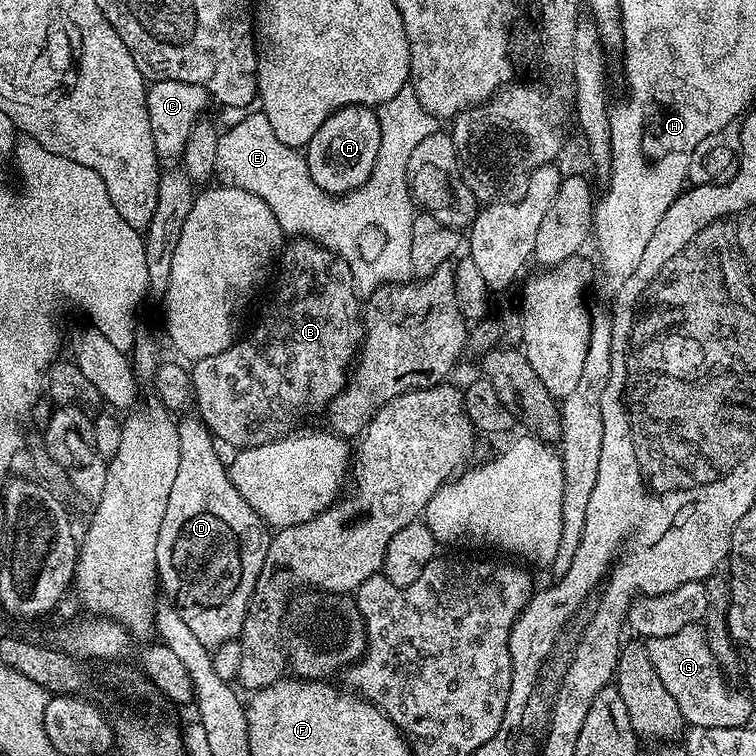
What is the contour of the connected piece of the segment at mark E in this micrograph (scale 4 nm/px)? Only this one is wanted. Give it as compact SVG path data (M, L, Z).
M405 86L398 90L398 94L394 94L394 98L382 102L375 109L382 135L374 170L361 188L355 188L353 192L346 192L342 196L334 196L331 192L319 188L314 178L310 178L305 153L281 142L278 134L274 134L274 129L270 127L270 118L266 118L263 111L251 112L244 114L249 116L241 115L236 123L227 125L220 132L215 171L218 180L220 176L219 183L246 190L262 198L262 202L266 202L266 206L274 210L274 218L278 218L278 226L282 226L285 237L307 238L342 257L350 266L350 274L361 297L371 296L384 284L411 281L413 274L410 266L410 226L414 215L414 201L412 192L408 189L410 154L414 154L414 149L421 144L422 138L430 138L430 134L438 131L437 117L430 115L422 106L422 102L418 102L416 91Z

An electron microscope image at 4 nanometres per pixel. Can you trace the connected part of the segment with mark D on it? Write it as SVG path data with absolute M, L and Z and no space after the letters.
M186 412L177 419L176 429L179 440L178 475L174 478L174 486L170 486L166 514L162 514L162 526L158 530L156 574L163 589L165 586L168 590L167 599L178 610L178 614L182 614L182 619L198 637L198 642L202 642L202 646L209 650L215 650L226 642L240 638L258 574L266 562L266 550L272 541L272 532L233 486L228 476L228 464L219 456L215 437L204 420L197 413Z

